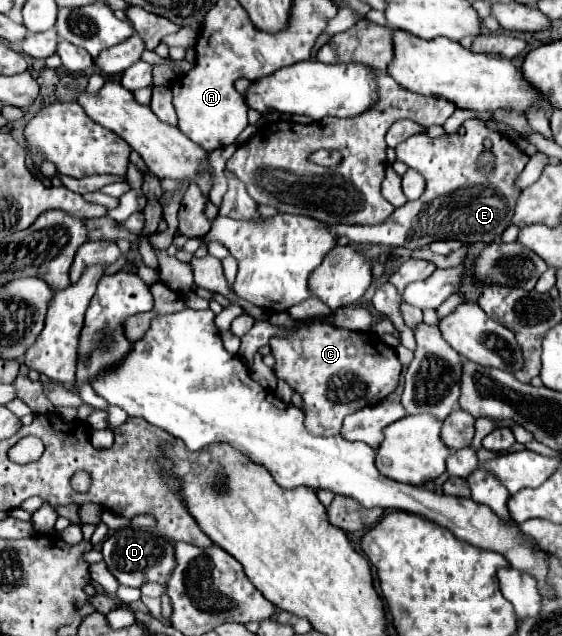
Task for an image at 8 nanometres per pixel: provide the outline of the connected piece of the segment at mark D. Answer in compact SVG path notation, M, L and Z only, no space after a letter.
M125 528L115 532L103 542L101 552L109 572L123 586L131 586L131 588L139 588L147 580L165 584L169 578L169 570L173 570L173 544L169 544L163 538L157 538L153 532L143 528Z

